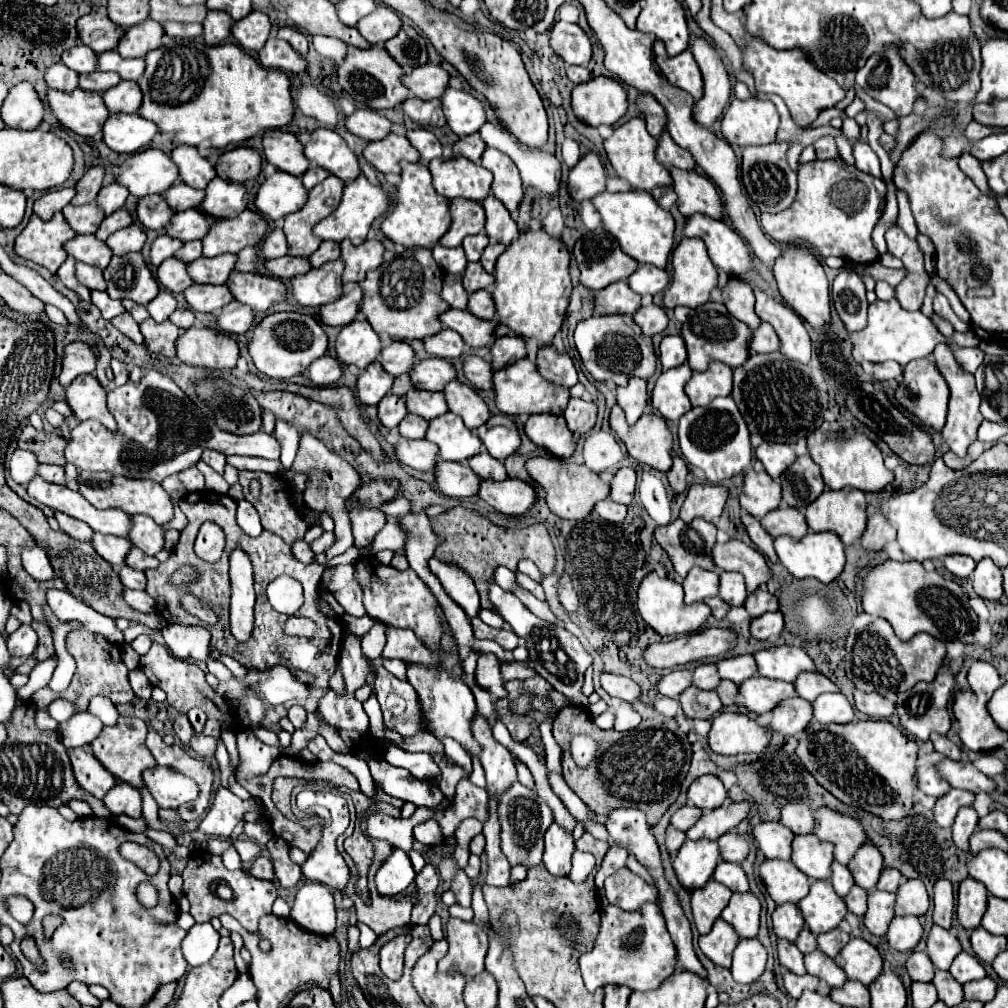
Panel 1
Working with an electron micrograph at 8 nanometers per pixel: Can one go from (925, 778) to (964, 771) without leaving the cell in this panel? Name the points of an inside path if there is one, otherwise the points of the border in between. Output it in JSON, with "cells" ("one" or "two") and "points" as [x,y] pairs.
{"cells":"two","points":[[943,757],[943,759],[941,759],[935,765],[935,767],[937,773],[939,774],[939,777],[941,779],[944,779],[951,786],[951,788]]}

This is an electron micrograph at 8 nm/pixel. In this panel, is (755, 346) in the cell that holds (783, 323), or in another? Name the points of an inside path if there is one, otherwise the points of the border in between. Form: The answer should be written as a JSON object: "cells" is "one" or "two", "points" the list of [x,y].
{"cells":"two","points":[[761,321],[768,322],[768,324],[772,325],[773,329],[776,331],[777,337],[780,341],[780,347],[778,348],[778,351]]}

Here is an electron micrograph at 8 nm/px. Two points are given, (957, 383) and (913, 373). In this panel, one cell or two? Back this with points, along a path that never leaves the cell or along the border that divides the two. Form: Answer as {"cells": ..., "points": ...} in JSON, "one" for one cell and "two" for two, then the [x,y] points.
{"cells":"two","points":[[933,353],[936,368],[944,377],[949,388],[946,425],[942,428],[941,432]]}

